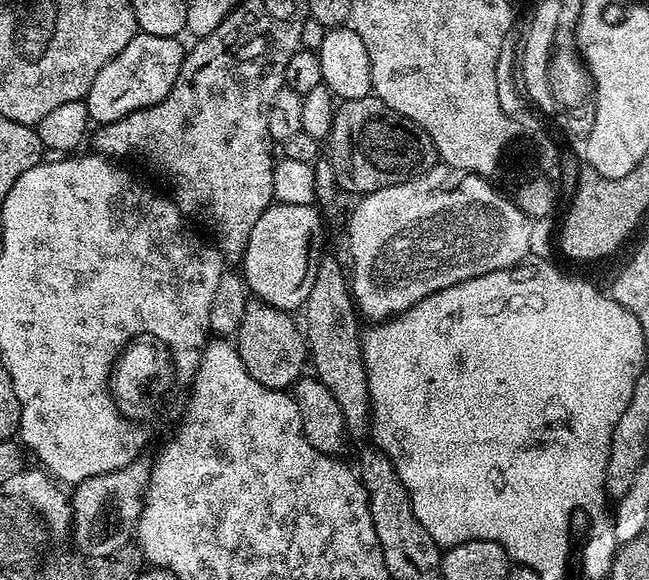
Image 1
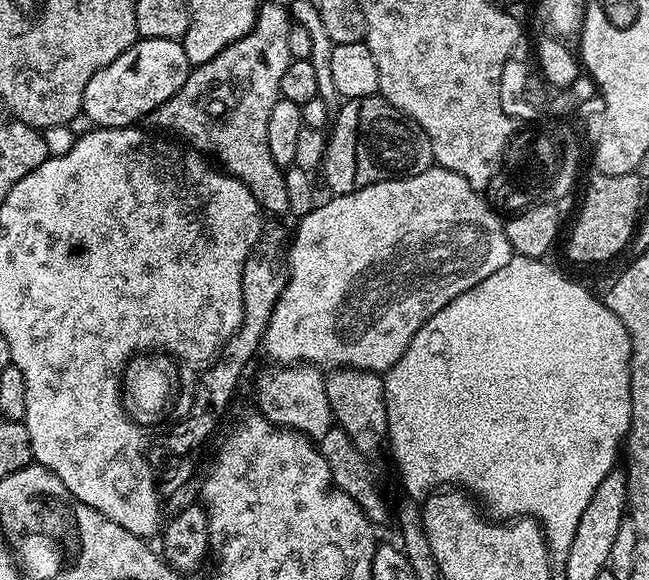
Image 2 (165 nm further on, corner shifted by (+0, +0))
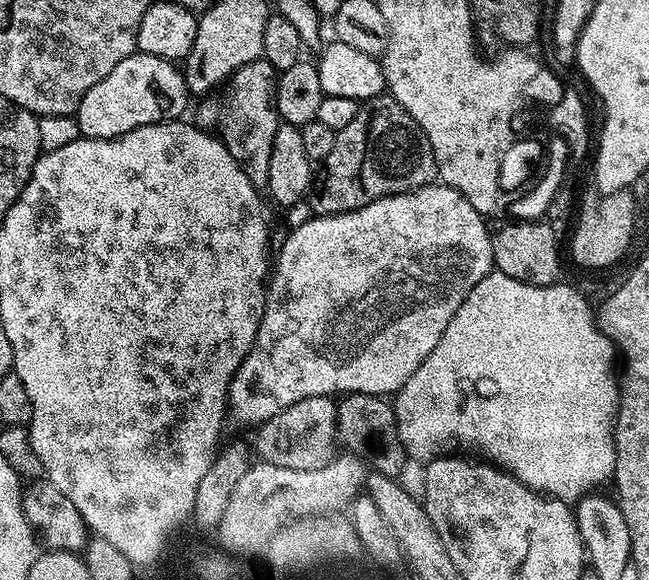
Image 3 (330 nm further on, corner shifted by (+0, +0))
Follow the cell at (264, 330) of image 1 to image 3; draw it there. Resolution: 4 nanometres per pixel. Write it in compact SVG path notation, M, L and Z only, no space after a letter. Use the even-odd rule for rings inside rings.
M311 396L310 398L302 398L302 402L294 402L294 406L286 406L286 410L282 410L278 414L274 414L274 418L270 418L265 424L259 425L256 436L256 448L254 444L254 452L256 452L261 461L266 464L273 464L274 466L282 466L285 470L322 470L325 468L333 456L338 452L338 429L336 427L336 405L337 401L332 396Z

